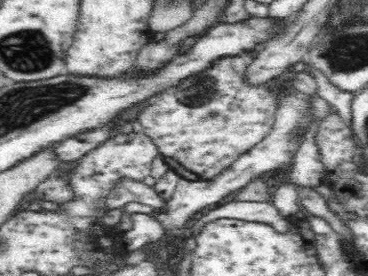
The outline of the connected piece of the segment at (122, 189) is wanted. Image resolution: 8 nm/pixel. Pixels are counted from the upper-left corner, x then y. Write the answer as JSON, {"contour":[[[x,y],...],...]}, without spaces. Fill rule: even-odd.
{"contour":[[[127,177],[119,178],[119,181],[111,186],[103,203],[106,205],[106,209],[111,210],[119,209],[119,207],[131,203],[131,201],[150,205],[154,209],[167,204],[155,193],[153,187],[148,187],[141,181],[134,181],[134,179]]]}

